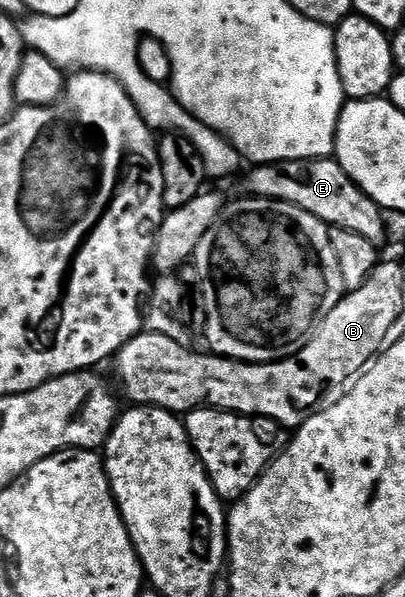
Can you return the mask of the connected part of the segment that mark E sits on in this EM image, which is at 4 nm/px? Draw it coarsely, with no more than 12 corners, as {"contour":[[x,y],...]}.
{"contour":[[336,159],[248,170],[250,197],[294,204],[384,245],[386,213]]}

